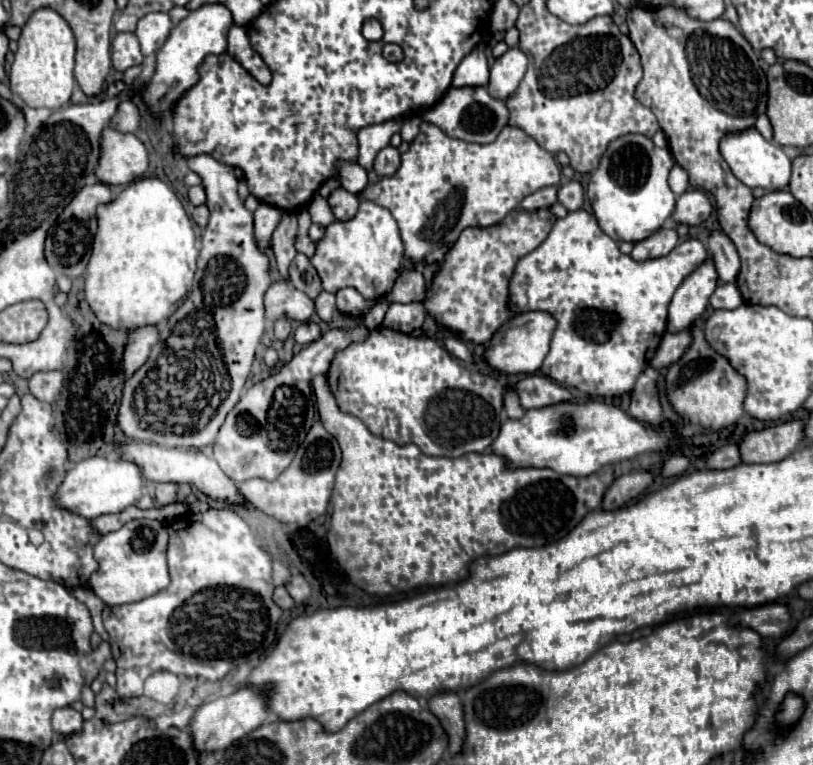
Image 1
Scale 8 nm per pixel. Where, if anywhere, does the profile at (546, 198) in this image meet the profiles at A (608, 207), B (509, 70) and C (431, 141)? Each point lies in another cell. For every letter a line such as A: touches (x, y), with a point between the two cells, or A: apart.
A: apart
B: apart
C: touches (537, 190)

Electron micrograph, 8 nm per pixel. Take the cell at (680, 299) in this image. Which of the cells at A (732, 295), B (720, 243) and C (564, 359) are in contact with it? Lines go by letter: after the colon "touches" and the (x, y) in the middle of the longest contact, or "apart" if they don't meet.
A: touches (713, 292)
B: touches (715, 268)
C: touches (677, 288)

